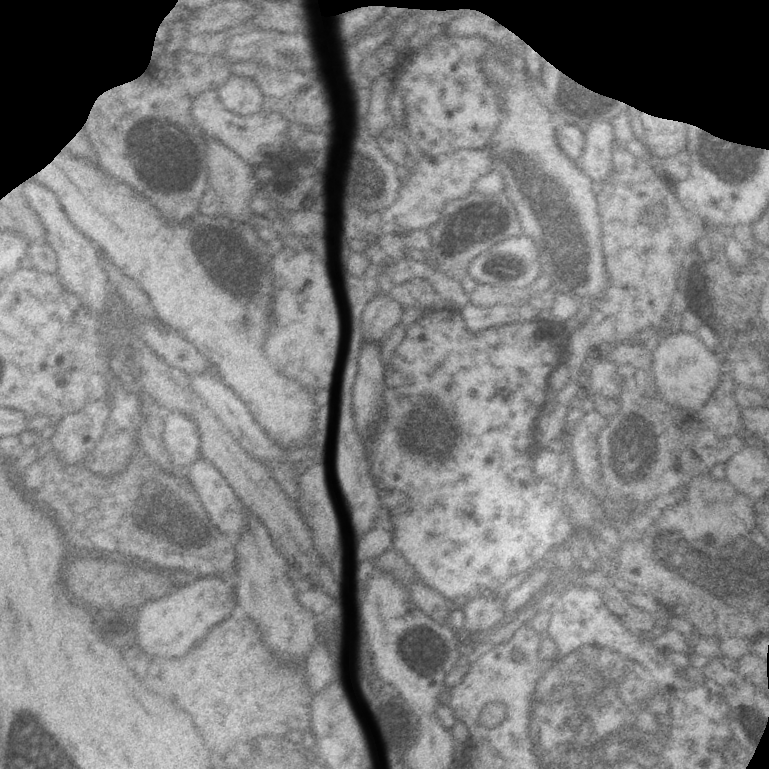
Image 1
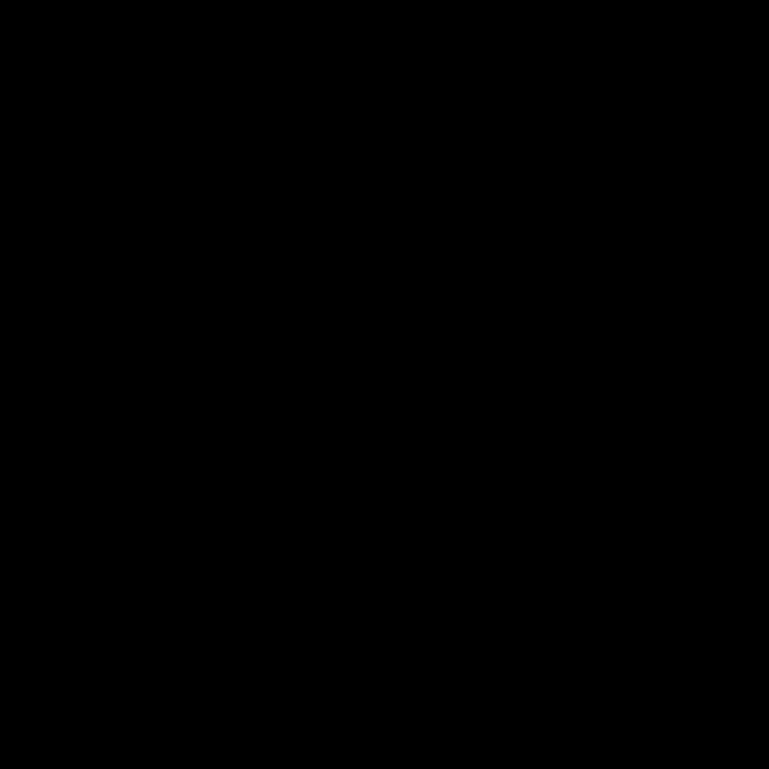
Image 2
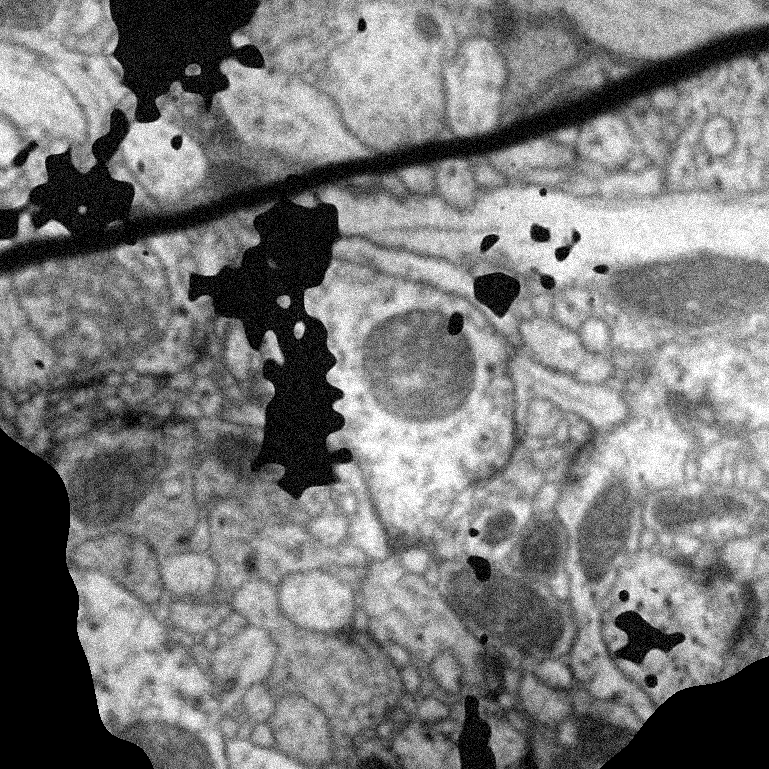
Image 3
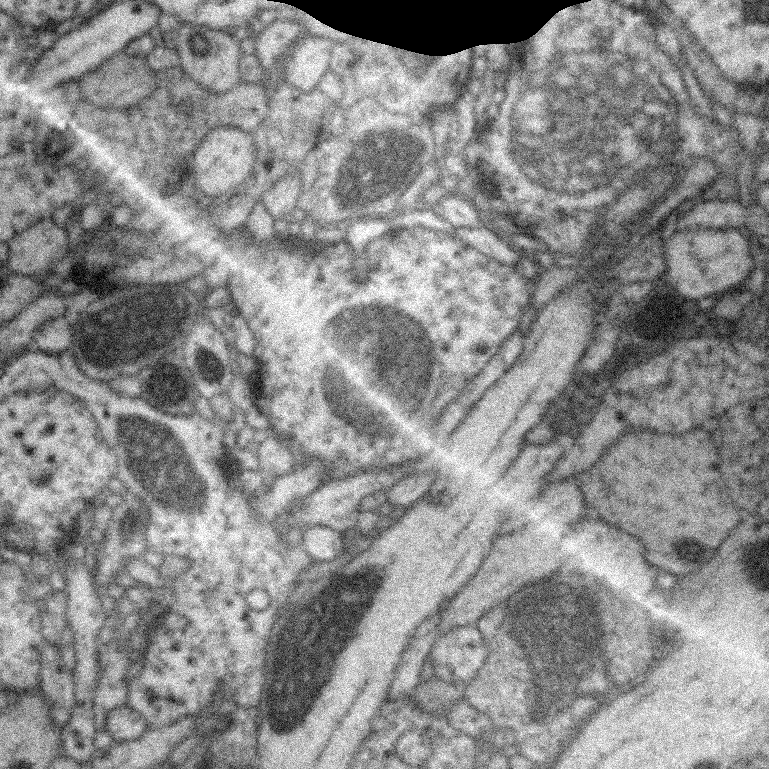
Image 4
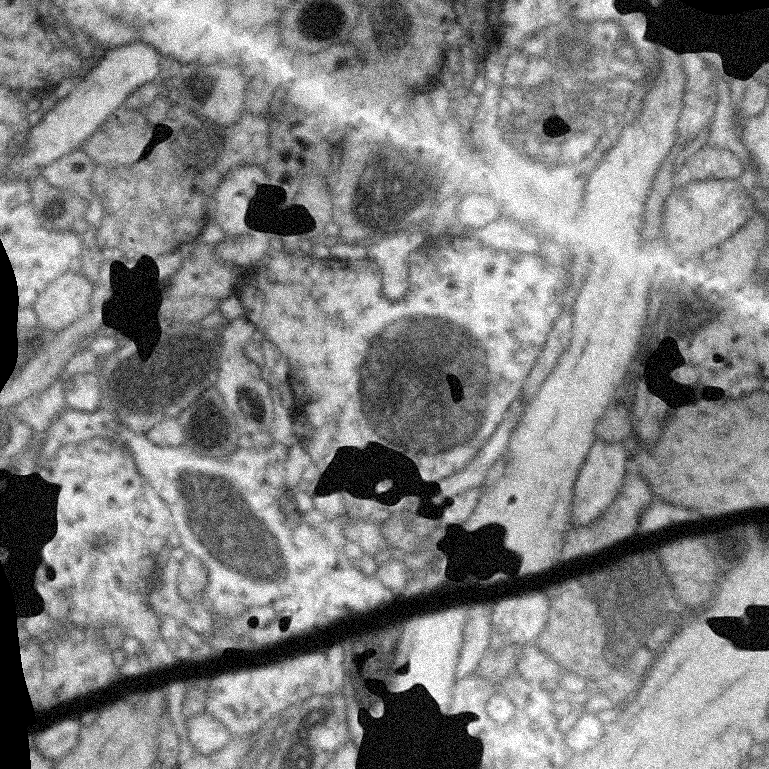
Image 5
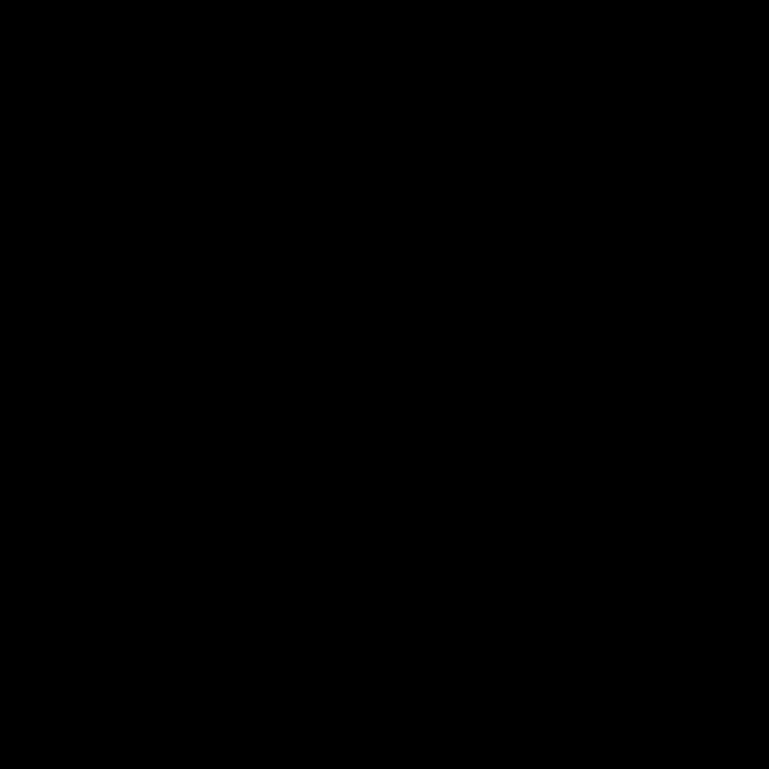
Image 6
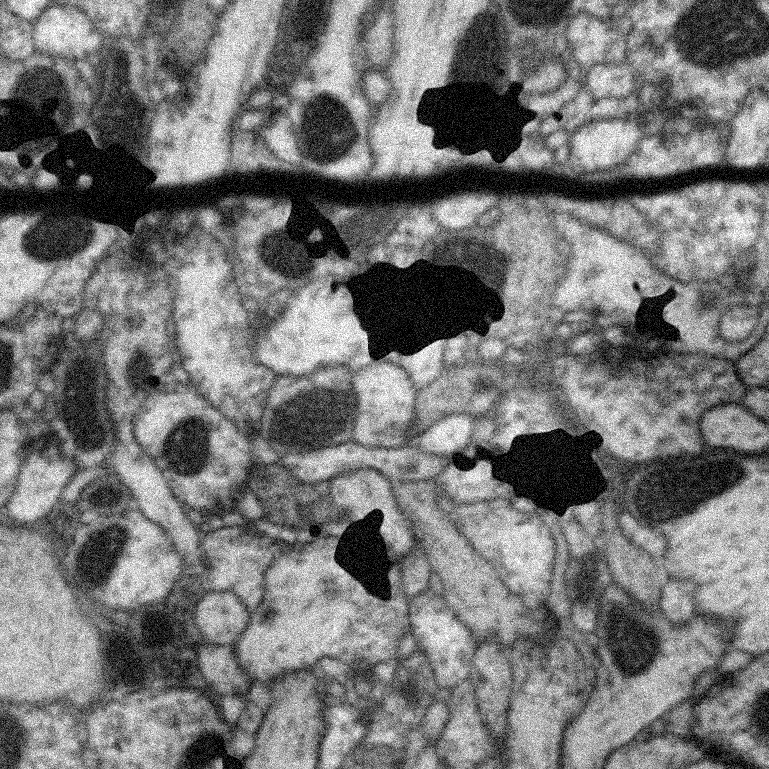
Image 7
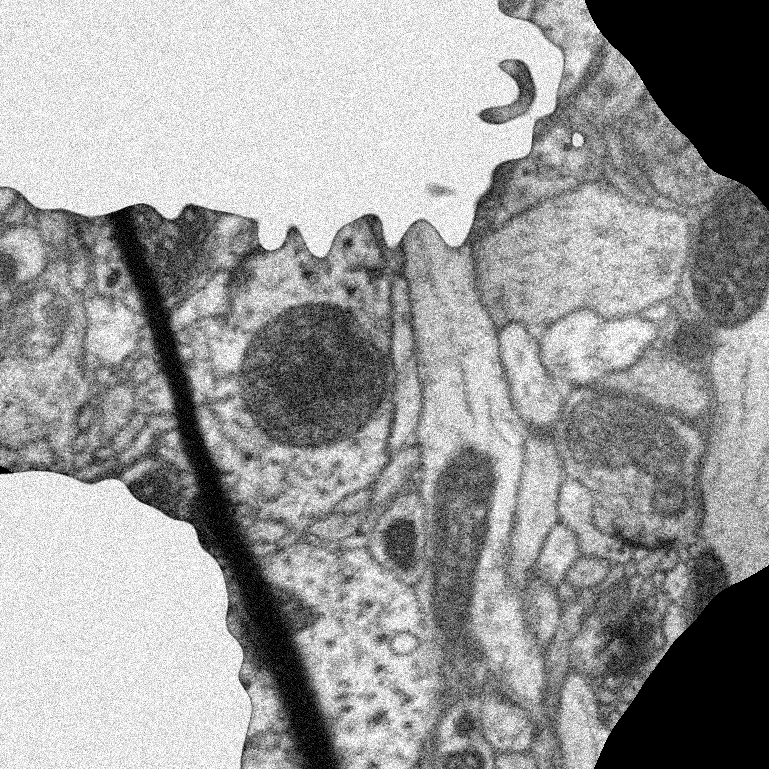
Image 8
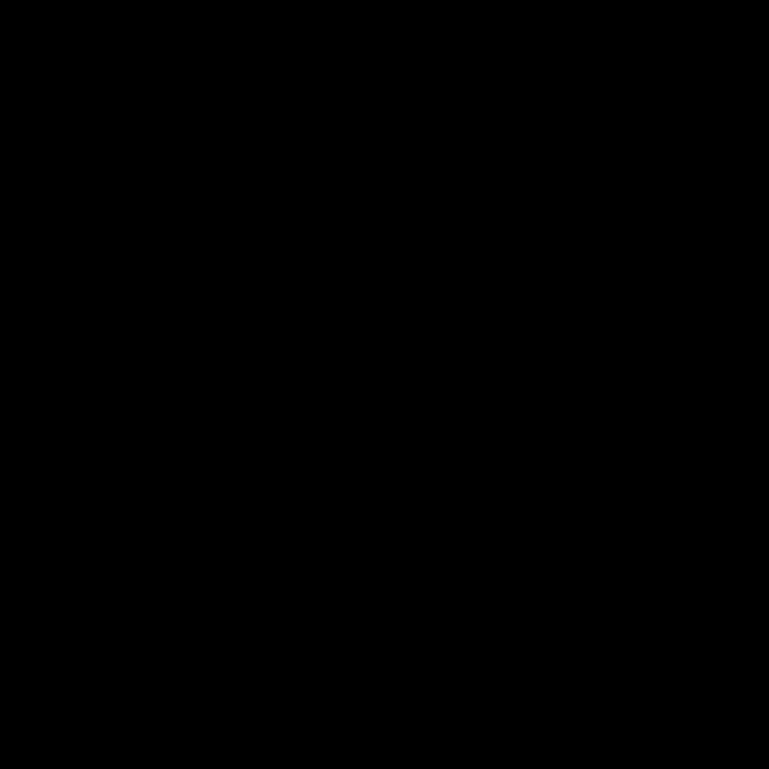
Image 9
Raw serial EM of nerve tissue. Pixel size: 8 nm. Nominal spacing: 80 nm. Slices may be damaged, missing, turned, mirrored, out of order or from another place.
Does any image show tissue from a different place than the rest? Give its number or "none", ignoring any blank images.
7

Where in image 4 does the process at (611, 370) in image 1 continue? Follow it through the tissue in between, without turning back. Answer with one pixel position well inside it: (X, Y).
(283, 198)

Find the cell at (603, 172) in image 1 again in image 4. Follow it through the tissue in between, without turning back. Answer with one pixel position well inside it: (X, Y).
(16, 338)

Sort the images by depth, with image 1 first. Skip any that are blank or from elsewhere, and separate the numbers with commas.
1, 3, 4, 5, 8

